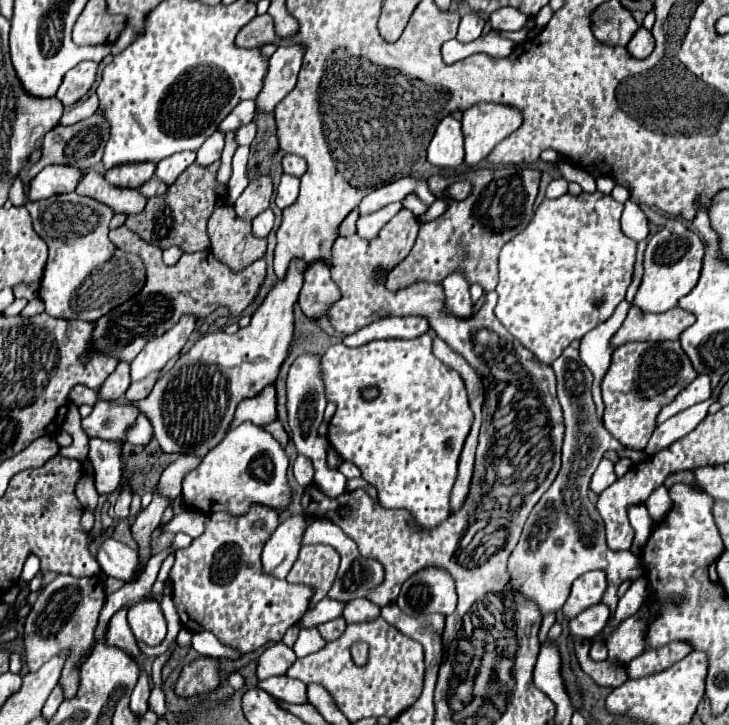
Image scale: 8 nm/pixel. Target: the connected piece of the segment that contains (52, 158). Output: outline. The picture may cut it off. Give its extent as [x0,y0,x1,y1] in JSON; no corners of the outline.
[24,112,108,184]

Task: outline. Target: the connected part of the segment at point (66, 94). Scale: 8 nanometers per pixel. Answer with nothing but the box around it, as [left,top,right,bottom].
[56,60,98,106]

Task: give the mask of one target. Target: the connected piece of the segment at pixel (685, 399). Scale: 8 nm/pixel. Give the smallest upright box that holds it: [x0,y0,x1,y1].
[656,374,712,424]

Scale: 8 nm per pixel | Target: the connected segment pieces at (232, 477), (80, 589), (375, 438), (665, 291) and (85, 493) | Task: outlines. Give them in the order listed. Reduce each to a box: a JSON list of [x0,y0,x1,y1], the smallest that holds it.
[[182,424,290,514],[24,574,106,698],[320,332,474,528],[632,220,704,312],[76,476,99,512]]

